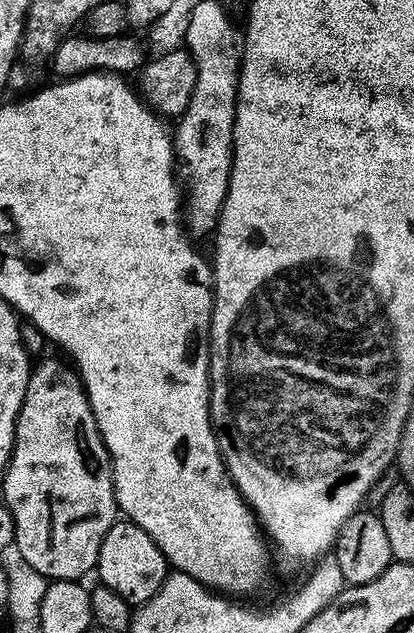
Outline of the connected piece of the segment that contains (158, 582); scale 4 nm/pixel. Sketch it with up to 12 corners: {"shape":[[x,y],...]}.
{"shape":[[118,521],[95,574],[130,605],[158,593],[170,564],[154,537]]}

